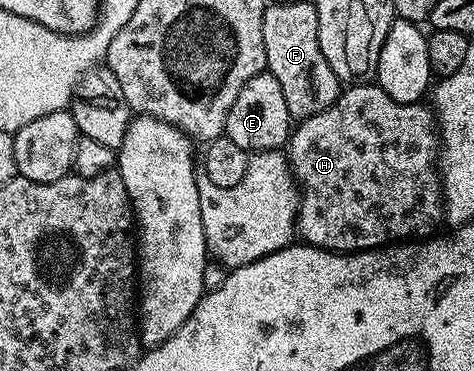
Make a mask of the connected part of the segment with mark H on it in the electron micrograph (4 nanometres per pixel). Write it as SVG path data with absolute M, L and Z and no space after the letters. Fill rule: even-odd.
M355 83L344 88L340 92L339 98L325 111L312 117L302 118L294 126L289 137L289 144L285 149L289 168L301 190L297 218L298 236L306 244L315 245L319 249L331 249L334 253L358 253L361 249L377 249L381 245L390 245L408 239L423 239L434 234L436 232L435 224L438 221L442 222L445 217L441 200L441 182L437 172L437 150L440 145L436 118L426 104L397 103L378 83Z

